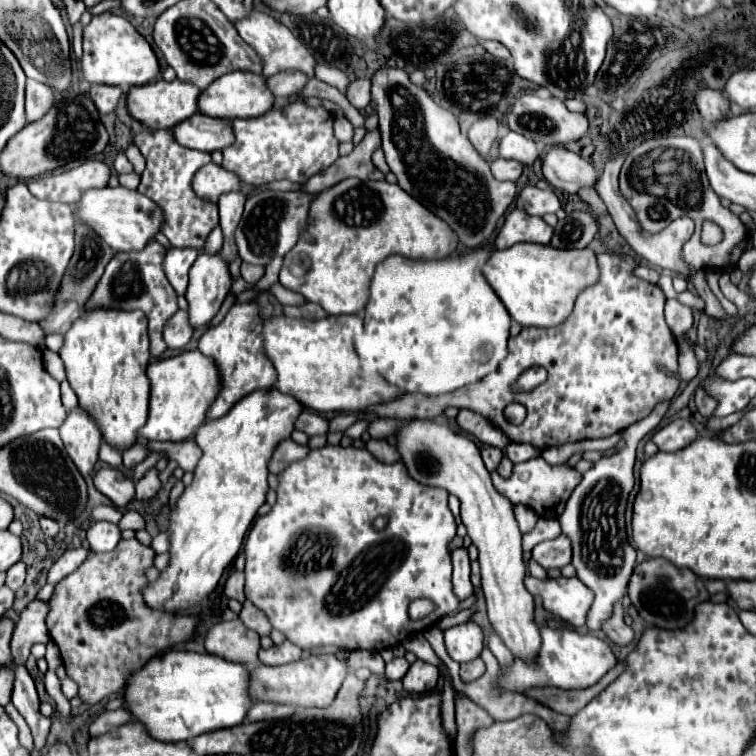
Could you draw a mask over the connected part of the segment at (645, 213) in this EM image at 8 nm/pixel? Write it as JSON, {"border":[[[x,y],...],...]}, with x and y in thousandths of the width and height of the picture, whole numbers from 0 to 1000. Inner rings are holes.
{"border":[[[898,179],[898,181],[869,181],[861,187],[851,187],[848,192],[843,192],[827,210],[821,231],[819,231],[819,250],[821,258],[829,263],[829,269],[837,274],[851,306],[856,308],[872,308],[874,303],[880,303],[888,292],[909,284],[919,292],[919,308],[917,313],[903,324],[901,340],[903,345],[914,353],[914,356],[954,356],[962,348],[962,337],[964,332],[988,311],[985,298],[978,292],[975,284],[970,284],[962,274],[956,274],[951,269],[948,255],[940,250],[938,237],[933,231],[933,221],[930,221],[930,202],[927,202],[927,187],[919,181],[909,181],[909,179]],[[933,292],[948,295],[956,306],[959,313],[954,321],[948,324],[930,324],[927,321],[927,300]]]}

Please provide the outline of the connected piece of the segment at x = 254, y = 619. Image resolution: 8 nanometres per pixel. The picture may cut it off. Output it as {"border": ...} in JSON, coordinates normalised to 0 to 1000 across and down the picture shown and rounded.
{"border":[[[329,795],[321,798],[321,806],[319,806],[319,811],[316,811],[316,819],[321,821],[321,827],[324,827],[327,832],[332,832],[332,835],[337,835],[337,837],[343,837],[343,840],[356,840],[356,835],[358,835],[358,827],[356,827],[353,816],[348,813],[348,808],[343,808],[343,806],[340,806],[335,798],[329,798]]]}

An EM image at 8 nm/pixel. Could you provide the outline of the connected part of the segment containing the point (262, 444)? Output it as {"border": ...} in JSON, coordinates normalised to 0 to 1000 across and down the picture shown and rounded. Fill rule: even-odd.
{"border":[[[366,515],[353,520],[332,520],[332,525],[321,525],[313,530],[300,552],[274,557],[258,578],[258,586],[266,591],[269,604],[258,620],[258,634],[250,644],[245,644],[242,655],[234,660],[231,671],[224,679],[221,692],[221,710],[224,710],[224,745],[218,753],[210,755],[210,766],[189,774],[189,795],[216,811],[253,811],[258,808],[287,776],[298,750],[311,739],[316,731],[324,705],[329,702],[340,673],[351,665],[353,642],[353,612],[364,594],[364,589],[380,581],[388,570],[388,560],[401,544],[401,536],[385,525],[374,522]]]}

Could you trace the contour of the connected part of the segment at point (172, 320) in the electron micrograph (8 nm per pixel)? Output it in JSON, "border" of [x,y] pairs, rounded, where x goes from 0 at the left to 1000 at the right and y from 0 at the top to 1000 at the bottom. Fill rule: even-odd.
{"border":[[[239,409],[229,419],[224,419],[216,433],[216,451],[221,454],[224,462],[245,459],[250,454],[253,443],[255,443],[255,435],[247,427],[247,414]]]}

